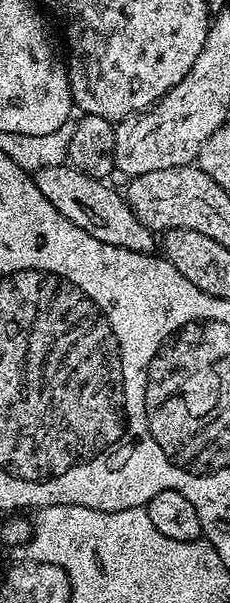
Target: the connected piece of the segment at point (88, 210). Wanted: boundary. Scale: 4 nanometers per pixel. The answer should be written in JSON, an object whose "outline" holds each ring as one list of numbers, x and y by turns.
{"outline":[[70,164,41,168,34,171,33,177,37,188,41,188,41,196,45,196,45,200,49,200,49,204,53,204,53,208,57,208,61,216,65,216,65,220,89,232,93,240,101,240,104,244,129,248,142,254,152,253,156,249,156,235,145,228,145,224,137,220,137,216,133,216,126,197,120,191,118,194,113,187,107,186,111,184,104,179,89,176]]}

